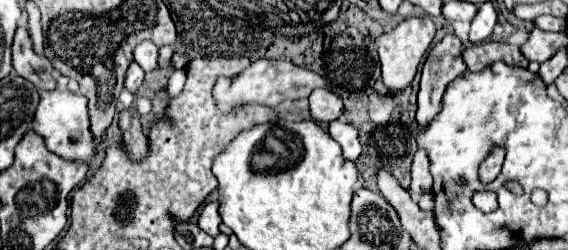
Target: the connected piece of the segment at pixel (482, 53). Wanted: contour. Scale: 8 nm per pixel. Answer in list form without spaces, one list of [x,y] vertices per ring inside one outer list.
[[[502,42],[472,44],[462,52],[462,58],[470,72],[482,72],[484,68],[492,66],[494,62],[504,62],[508,66],[518,66],[518,68],[528,66],[528,60],[520,54],[518,46],[508,46]]]

